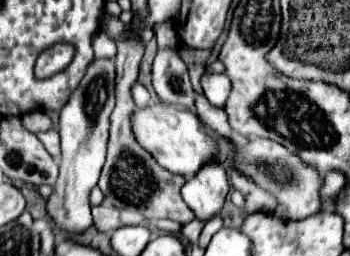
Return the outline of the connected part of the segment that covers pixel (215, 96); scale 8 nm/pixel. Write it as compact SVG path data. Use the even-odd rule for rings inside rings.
M204 74L200 78L204 96L210 100L210 104L222 108L228 94L230 94L230 80L224 74Z

